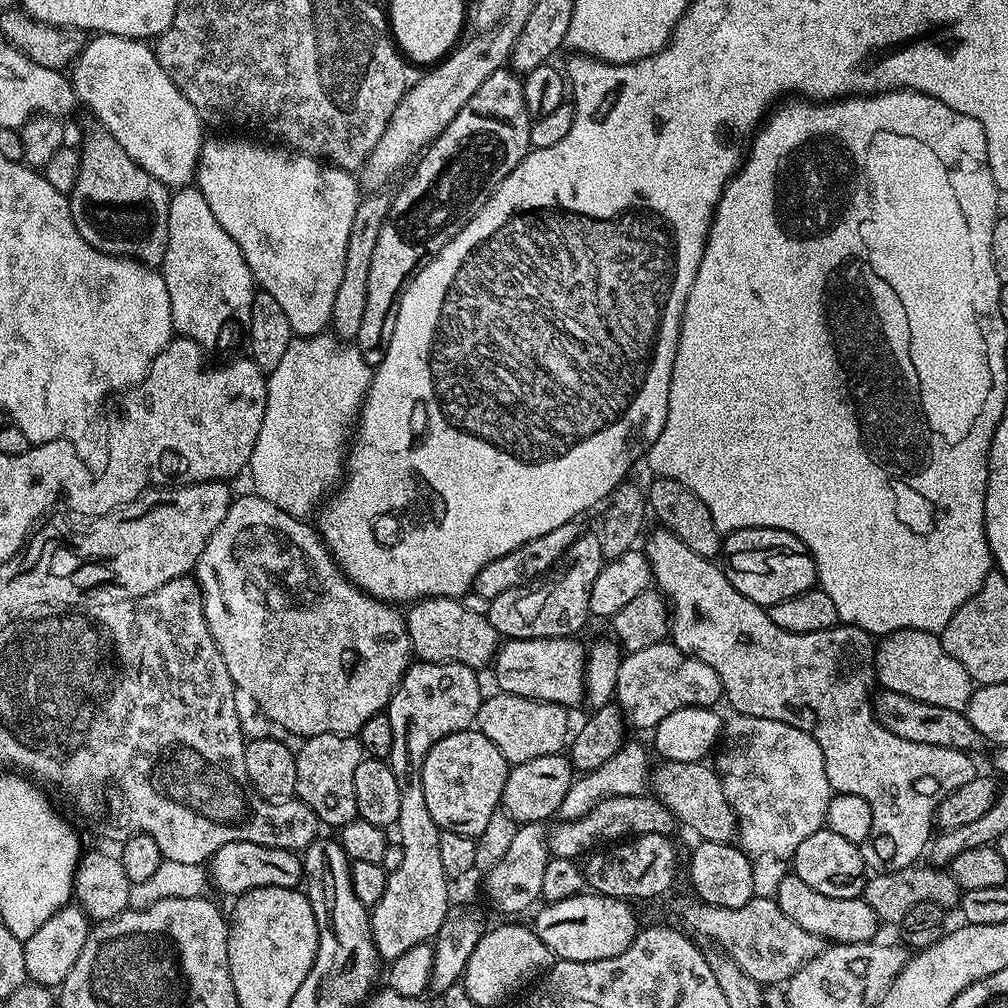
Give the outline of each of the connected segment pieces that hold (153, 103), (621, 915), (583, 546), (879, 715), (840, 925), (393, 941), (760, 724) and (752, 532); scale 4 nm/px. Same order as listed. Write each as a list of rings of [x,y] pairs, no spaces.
[[[93,35],[71,65],[70,79],[77,101],[100,119],[99,127],[127,148],[148,174],[168,188],[187,187],[195,179],[206,125],[145,41]]]
[[[581,894],[562,902],[545,903],[536,916],[534,927],[538,938],[550,946],[556,960],[594,962],[622,954],[636,940],[638,923],[631,903],[619,896]]]
[[[580,535],[568,547],[563,557],[562,564],[565,564],[565,568],[557,567],[490,600],[490,610],[487,614],[490,626],[494,626],[494,630],[502,638],[509,640],[575,637],[580,634],[576,632],[582,631],[584,623],[590,620],[590,592],[594,586],[594,578],[598,578],[605,563],[599,535]]]
[[[885,688],[872,697],[872,711],[876,721],[890,734],[898,734],[906,742],[922,742],[926,746],[953,748],[959,752],[975,753],[975,748],[982,744],[982,737],[974,726],[970,726],[967,715],[958,710],[946,710],[946,706],[930,706],[930,702],[918,702],[906,694],[898,694]]]
[[[787,875],[781,878],[780,885],[774,891],[774,899],[782,914],[786,914],[786,918],[794,918],[802,930],[810,930],[810,934],[818,934],[832,944],[867,944],[877,939],[876,915],[863,898],[830,898],[827,894],[818,894],[818,890],[810,890],[802,878]]]
[[[413,662],[408,665],[400,680],[400,687],[392,695],[392,701],[386,709],[390,718],[390,726],[394,726],[394,746],[390,763],[394,770],[394,778],[398,778],[398,794],[400,809],[394,825],[395,831],[400,831],[398,842],[402,846],[403,861],[398,869],[389,872],[386,882],[386,894],[370,910],[372,921],[372,937],[376,953],[381,961],[390,962],[398,958],[398,954],[406,954],[410,946],[427,944],[438,934],[442,926],[442,918],[446,918],[446,910],[450,903],[448,875],[442,870],[442,861],[438,851],[440,827],[430,818],[430,810],[426,810],[426,794],[422,790],[422,766],[426,762],[426,754],[442,738],[455,732],[463,732],[473,727],[476,715],[480,709],[482,691],[477,669],[459,664],[458,662]]]
[[[739,714],[729,717],[722,724],[714,767],[720,774],[724,793],[738,821],[739,847],[752,858],[777,856],[778,859],[787,861],[798,850],[798,846],[810,838],[810,834],[825,827],[826,810],[834,793],[826,778],[826,762],[822,750],[818,742],[814,742],[811,732],[804,732],[792,724]]]
[[[740,528],[722,540],[722,567],[730,586],[750,602],[771,606],[817,587],[816,563],[793,532],[777,528]]]

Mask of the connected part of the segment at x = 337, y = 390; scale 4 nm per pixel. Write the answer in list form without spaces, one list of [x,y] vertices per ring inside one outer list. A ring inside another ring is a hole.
[[[321,334],[318,336],[309,336],[307,338],[294,336],[286,351],[282,354],[282,359],[275,366],[274,370],[267,375],[267,400],[266,411],[262,418],[262,427],[258,432],[258,440],[254,444],[254,450],[251,452],[249,460],[248,475],[252,478],[253,493],[266,501],[278,506],[280,510],[285,510],[291,516],[300,519],[308,518],[308,515],[315,513],[317,509],[325,503],[326,497],[341,483],[342,477],[346,472],[346,443],[344,439],[349,439],[350,429],[354,421],[360,415],[360,407],[363,406],[365,398],[368,396],[368,387],[372,384],[373,365],[366,362],[366,358],[356,348],[355,343],[345,342],[341,337],[335,334]]]

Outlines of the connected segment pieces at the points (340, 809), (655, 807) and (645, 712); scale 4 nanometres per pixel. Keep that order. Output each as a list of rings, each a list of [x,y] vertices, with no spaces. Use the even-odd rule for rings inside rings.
[[[318,734],[307,737],[301,748],[295,749],[296,779],[295,799],[301,800],[320,819],[321,825],[338,830],[358,817],[358,798],[354,798],[354,774],[366,759],[359,735]]]
[[[651,794],[610,797],[601,801],[592,812],[587,813],[579,820],[560,822],[556,829],[553,830],[552,828],[547,833],[548,850],[552,856],[576,860],[585,854],[591,853],[597,847],[596,840],[620,842],[625,838],[635,838],[642,834],[662,834],[671,837],[675,828],[678,828],[678,821],[672,815],[672,811]]]
[[[671,642],[646,646],[646,650],[627,653],[618,668],[615,703],[622,709],[627,723],[636,728],[654,730],[666,714],[679,708],[710,708],[721,703],[724,687],[706,662],[687,656]]]

